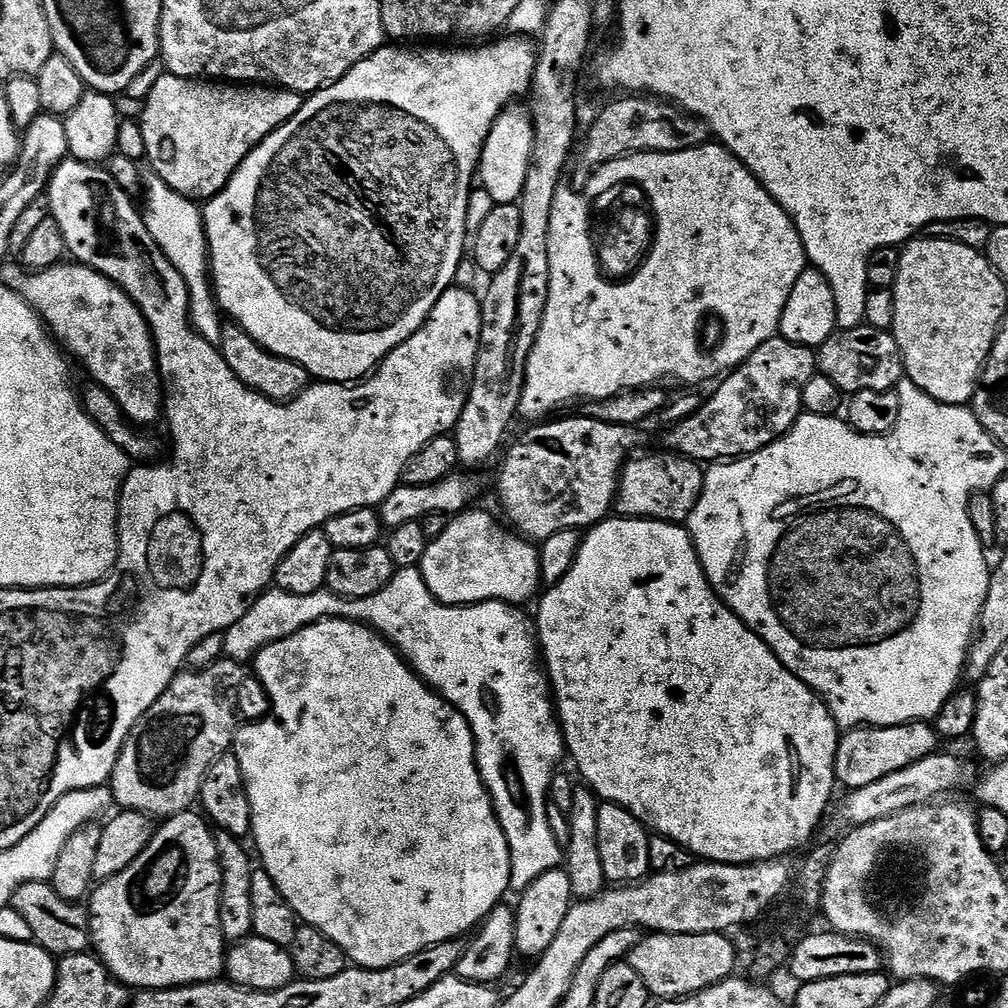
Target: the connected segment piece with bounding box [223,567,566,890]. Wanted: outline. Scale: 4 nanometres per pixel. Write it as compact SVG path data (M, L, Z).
M419 567L402 568L393 571L390 582L386 586L382 586L382 590L378 590L373 596L366 598L358 598L357 600L345 600L342 596L336 596L333 592L321 590L314 594L290 594L283 592L281 588L272 586L260 593L258 599L246 610L246 614L242 618L238 618L238 622L234 622L234 626L230 626L224 635L224 651L223 655L229 660L236 661L237 664L247 665L248 660L251 661L267 644L278 642L282 638L290 638L294 634L298 634L298 630L302 630L311 624L317 624L319 620L331 620L339 618L342 620L355 620L357 624L369 625L375 632L379 632L397 652L401 653L405 660L408 661L409 668L428 685L434 692L440 693L449 704L452 704L466 718L466 722L472 728L472 737L476 743L476 765L480 771L482 782L486 786L486 790L492 799L492 805L496 811L498 822L502 826L502 830L506 834L506 842L510 850L510 862L512 863L512 888L523 890L529 888L538 878L542 878L542 874L557 871L562 864L562 845L556 841L554 834L550 830L550 822L546 818L546 810L550 803L548 797L548 787L552 784L552 771L556 768L556 763L560 759L565 759L566 745L564 743L564 733L558 723L557 717L554 715L554 700L550 695L550 684L546 679L545 673L542 671L541 665L538 663L538 644L528 633L528 628L524 625L520 618L519 611L509 608L509 605L503 600L487 600L481 604L466 604L463 606L453 606L443 604L433 596L432 591L426 586L426 582L422 578Z

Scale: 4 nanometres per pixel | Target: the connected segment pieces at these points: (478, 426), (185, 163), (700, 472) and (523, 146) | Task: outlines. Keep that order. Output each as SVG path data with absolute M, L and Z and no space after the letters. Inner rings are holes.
M512 261L506 262L506 266L502 266L502 270L491 273L490 279L492 280L488 284L488 293L482 296L480 300L480 349L476 355L476 365L474 366L474 374L472 375L472 387L468 390L468 397L464 403L464 409L462 414L458 418L456 427L454 429L454 439L457 444L457 454L459 456L459 463L468 468L476 468L479 464L484 464L496 451L501 451L500 443L504 440L504 435L508 432L508 427L512 424L512 419L517 419L520 410L520 399L522 398L522 390L524 389L524 378L523 375L518 374L512 369L512 339L516 336L516 319L520 316L520 287L524 284L524 278L526 278L526 268L510 268Z
M163 74L152 84L152 89L148 92L148 97L144 100L144 113L138 116L138 123L142 130L142 138L146 138L146 160L152 163L151 171L162 178L162 182L166 182L166 186L170 186L178 194L188 197L189 200L197 202L207 202L213 196L222 191L230 182L230 178L236 172L236 167L248 157L257 146L259 146L267 136L272 133L275 128L279 128L281 124L286 123L290 118L294 118L294 114L298 114L302 103L302 96L299 92L285 92L283 88L275 86L221 86L216 82L205 82L199 80L183 80L181 76L173 76L171 74Z
M671 450L644 452L624 461L616 489L614 512L617 517L634 520L665 520L683 525L704 492L705 469ZM641 455L641 456L640 456Z
M509 107L494 122L480 155L478 180L482 188L489 192L494 204L517 203L532 166L532 147L536 145L534 120L529 113L527 116L522 109L516 107Z

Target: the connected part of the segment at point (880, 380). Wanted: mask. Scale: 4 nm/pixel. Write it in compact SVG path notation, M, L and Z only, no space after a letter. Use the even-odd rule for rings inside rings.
M867 326L833 332L832 337L818 350L818 372L830 378L830 382L834 382L834 386L838 386L844 394L862 390L890 392L906 376L896 337L891 331Z

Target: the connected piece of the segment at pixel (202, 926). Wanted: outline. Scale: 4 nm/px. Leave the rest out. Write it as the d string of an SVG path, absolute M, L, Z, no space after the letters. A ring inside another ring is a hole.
M195 811L179 812L176 816L167 817L164 824L155 829L152 834L152 841L122 870L122 874L114 874L114 878L99 881L91 889L90 899L87 901L88 926L90 929L90 944L95 955L108 968L108 973L115 980L120 981L129 990L151 990L154 988L173 988L174 986L190 986L198 982L210 982L219 980L226 972L226 941L222 934L220 925L220 891L222 890L222 870L220 869L220 852L216 849L216 838L209 821L203 815Z

